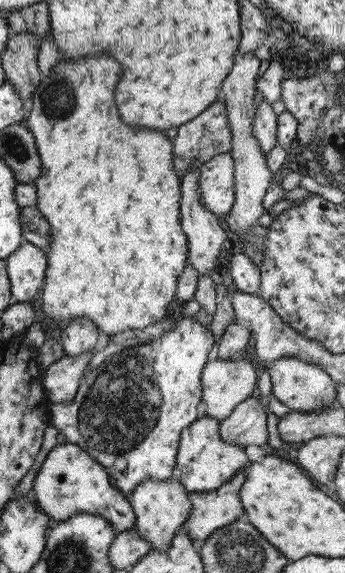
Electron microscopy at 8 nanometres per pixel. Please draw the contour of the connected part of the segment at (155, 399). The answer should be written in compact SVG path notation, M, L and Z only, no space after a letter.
M194 316L178 318L171 329L160 333L158 338L116 351L96 368L86 371L76 395L68 404L48 402L47 421L59 430L62 442L78 445L101 464L110 482L125 496L146 477L156 480L171 478L175 474L179 432L198 419L196 406L201 401L200 377L213 344L212 332Z

